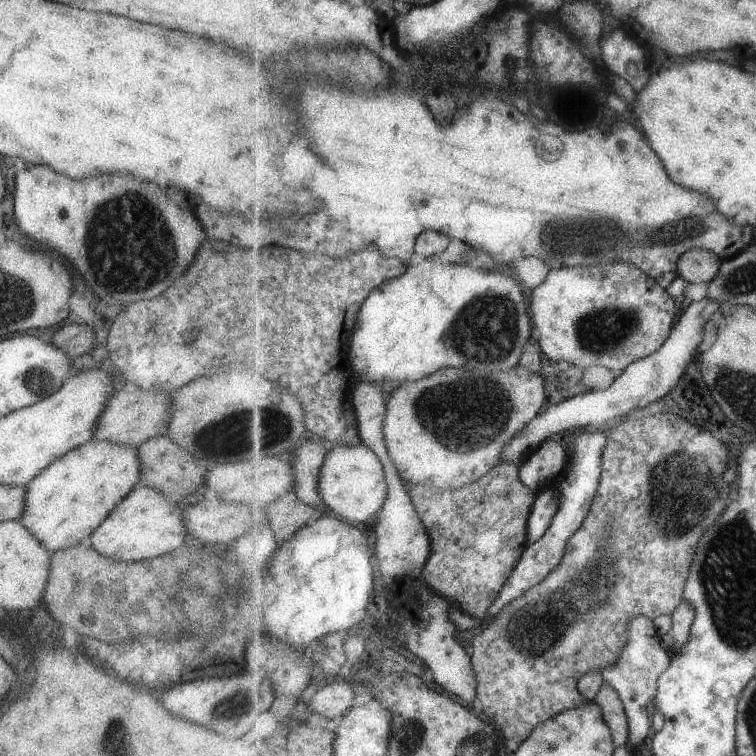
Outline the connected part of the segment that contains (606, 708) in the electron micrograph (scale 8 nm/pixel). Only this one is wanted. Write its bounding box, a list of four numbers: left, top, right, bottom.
[594,681,629,747]

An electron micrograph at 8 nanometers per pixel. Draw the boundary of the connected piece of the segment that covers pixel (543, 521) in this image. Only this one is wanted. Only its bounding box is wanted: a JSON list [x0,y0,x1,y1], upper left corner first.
[528,485,559,544]

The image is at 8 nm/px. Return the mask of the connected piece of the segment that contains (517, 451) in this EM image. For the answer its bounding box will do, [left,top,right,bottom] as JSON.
[501,297,719,465]

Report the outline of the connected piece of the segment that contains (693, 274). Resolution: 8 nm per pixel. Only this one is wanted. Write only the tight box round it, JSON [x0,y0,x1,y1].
[678,248,723,284]

